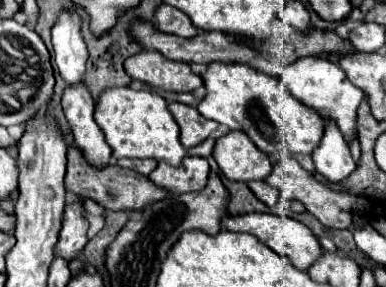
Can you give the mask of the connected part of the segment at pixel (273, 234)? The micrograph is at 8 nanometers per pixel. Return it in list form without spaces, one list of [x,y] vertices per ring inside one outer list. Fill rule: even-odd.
[[[245,213],[245,215],[233,215],[233,217],[225,215],[221,223],[227,231],[255,235],[263,245],[267,245],[275,253],[287,257],[301,271],[309,269],[317,261],[317,257],[321,255],[321,245],[317,241],[317,237],[311,233],[311,229],[305,227],[303,223],[291,219],[291,217],[283,217],[283,215],[275,215],[275,213]]]

